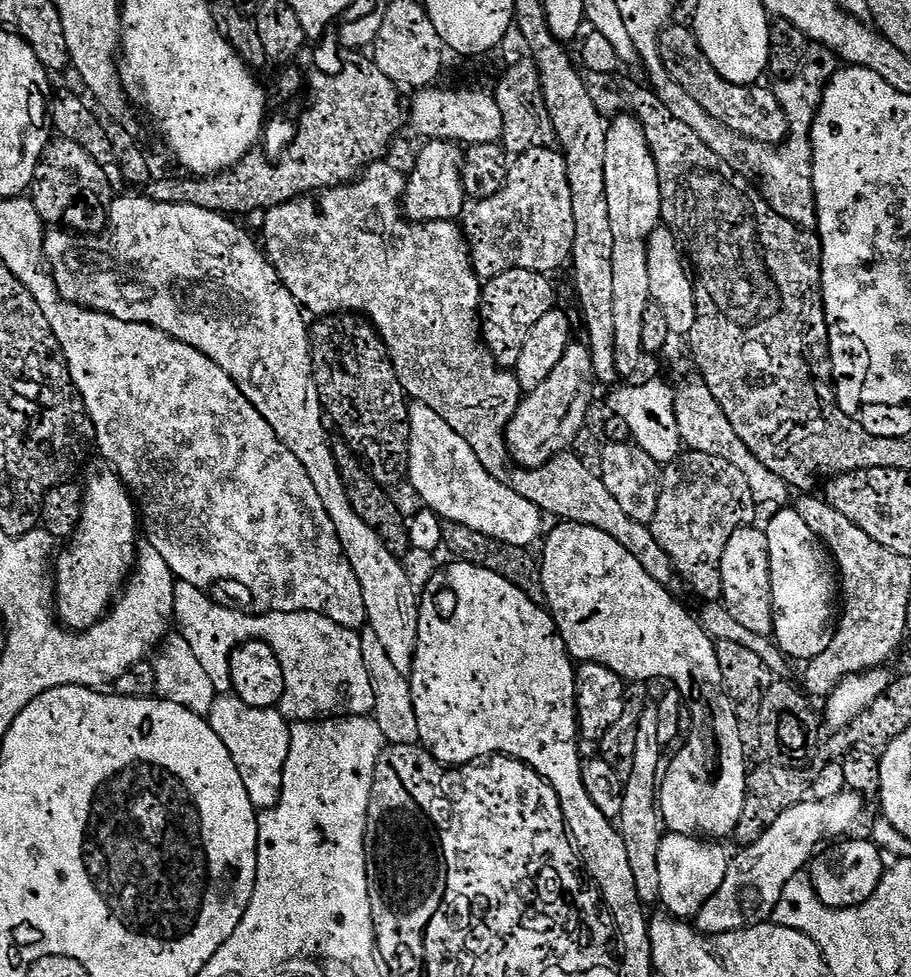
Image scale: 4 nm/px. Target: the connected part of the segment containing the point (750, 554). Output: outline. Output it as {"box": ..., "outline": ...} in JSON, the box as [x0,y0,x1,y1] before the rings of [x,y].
{"box":[722,527,774,633],"outline":[[[763,527],[742,528],[730,539],[722,558],[723,599],[732,607],[734,620],[746,630],[771,633],[774,628],[772,606],[772,557],[768,554],[768,533]]]}

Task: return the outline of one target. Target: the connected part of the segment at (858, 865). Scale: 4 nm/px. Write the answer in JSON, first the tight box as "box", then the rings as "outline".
{"box":[810,840,886,908],"outline":[[[847,840],[825,847],[810,864],[812,884],[827,908],[857,908],[859,904],[865,904],[878,890],[886,871],[883,854],[870,841]]]}

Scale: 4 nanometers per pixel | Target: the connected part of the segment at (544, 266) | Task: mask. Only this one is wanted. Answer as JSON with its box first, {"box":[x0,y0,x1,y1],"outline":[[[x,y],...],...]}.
{"box":[470,147,575,278],"outline":[[[555,147],[531,149],[515,161],[505,188],[471,209],[474,243],[470,251],[477,276],[491,278],[506,270],[556,274],[571,261],[575,216],[567,172],[567,162]]]}

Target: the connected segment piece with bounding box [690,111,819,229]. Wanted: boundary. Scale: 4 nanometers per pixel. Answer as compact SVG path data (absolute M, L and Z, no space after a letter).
M695 111L690 123L703 140L705 149L709 149L732 171L744 176L748 180L746 182L758 189L778 214L804 229L815 229L819 225L819 209L812 182L812 155L807 147L794 144L788 156L777 156L779 149L775 145L758 138L744 137L720 119L704 119L702 112Z

